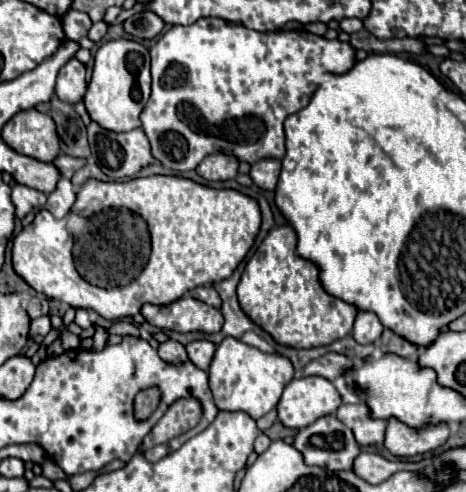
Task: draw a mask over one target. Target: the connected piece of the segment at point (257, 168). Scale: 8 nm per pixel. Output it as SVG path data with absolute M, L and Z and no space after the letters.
M262 159L252 165L250 177L254 179L254 183L258 187L262 187L266 191L274 191L280 171L282 171L282 163L278 159Z

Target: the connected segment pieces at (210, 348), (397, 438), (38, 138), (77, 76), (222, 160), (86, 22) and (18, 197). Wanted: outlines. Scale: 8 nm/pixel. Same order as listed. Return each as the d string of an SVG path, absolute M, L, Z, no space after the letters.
M200 339L200 341L192 341L186 345L186 351L188 351L188 357L190 361L200 367L200 369L208 369L210 367L210 361L214 357L214 351L216 351L216 345L212 341L206 341L206 339Z
M388 419L386 447L396 457L414 457L442 447L448 439L448 423L426 425L424 429L412 429L400 419Z
M36 109L16 113L4 127L2 139L18 153L38 161L54 161L58 155L58 133L50 115Z
M70 59L58 73L56 97L72 105L80 103L86 93L86 67L78 59Z
M212 153L208 155L198 167L198 175L208 181L226 181L234 179L238 173L238 159L226 153Z
M72 9L72 11L68 11L68 15L64 15L62 27L64 27L64 33L68 39L80 41L82 37L88 35L88 29L92 27L92 19L88 15Z
M14 185L12 201L16 205L16 217L24 219L32 209L42 209L46 205L46 193L26 187L26 185Z

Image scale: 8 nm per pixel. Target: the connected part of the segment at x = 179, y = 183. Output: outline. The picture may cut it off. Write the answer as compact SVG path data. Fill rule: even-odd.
M150 175L150 177L132 179L126 183L116 183L116 181L102 183L102 181L90 179L80 189L72 211L70 215L66 215L66 219L54 219L46 209L42 209L36 215L36 219L14 237L12 265L14 265L14 271L32 289L44 293L50 299L68 303L72 307L84 307L84 309L90 307L106 319L134 317L136 313L140 313L144 303L168 305L180 299L192 287L228 279L232 271L240 265L240 261L244 260L246 253L250 251L260 231L260 207L256 199L242 195L236 189L212 189L192 179L172 177L172 175L168 177ZM128 281L132 283L126 287L110 289L110 287L124 285Z

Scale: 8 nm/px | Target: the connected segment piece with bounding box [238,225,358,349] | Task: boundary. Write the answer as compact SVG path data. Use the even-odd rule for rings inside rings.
M290 225L276 227L268 233L250 257L238 283L240 307L282 345L290 345L294 349L330 345L352 331L358 309L324 289L320 269L296 253L296 243L296 231Z

